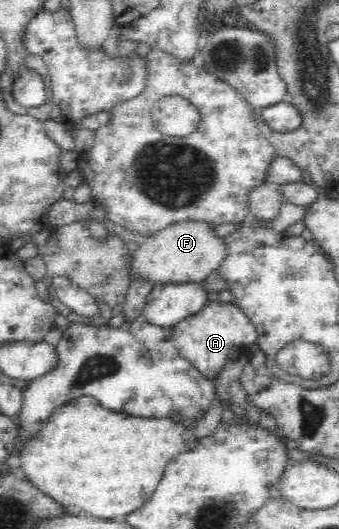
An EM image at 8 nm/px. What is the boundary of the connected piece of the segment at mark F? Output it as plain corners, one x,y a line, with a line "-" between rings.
186,219
186,221
180,221
180,223
168,225
168,227
164,227
159,232
142,239
138,249
131,254
130,275
140,272
142,276
154,281
155,285
160,285
160,283
164,282
205,281
212,272
216,272
216,269
220,267
220,263
228,255
228,242
222,235
216,235
214,227
215,225
208,221

